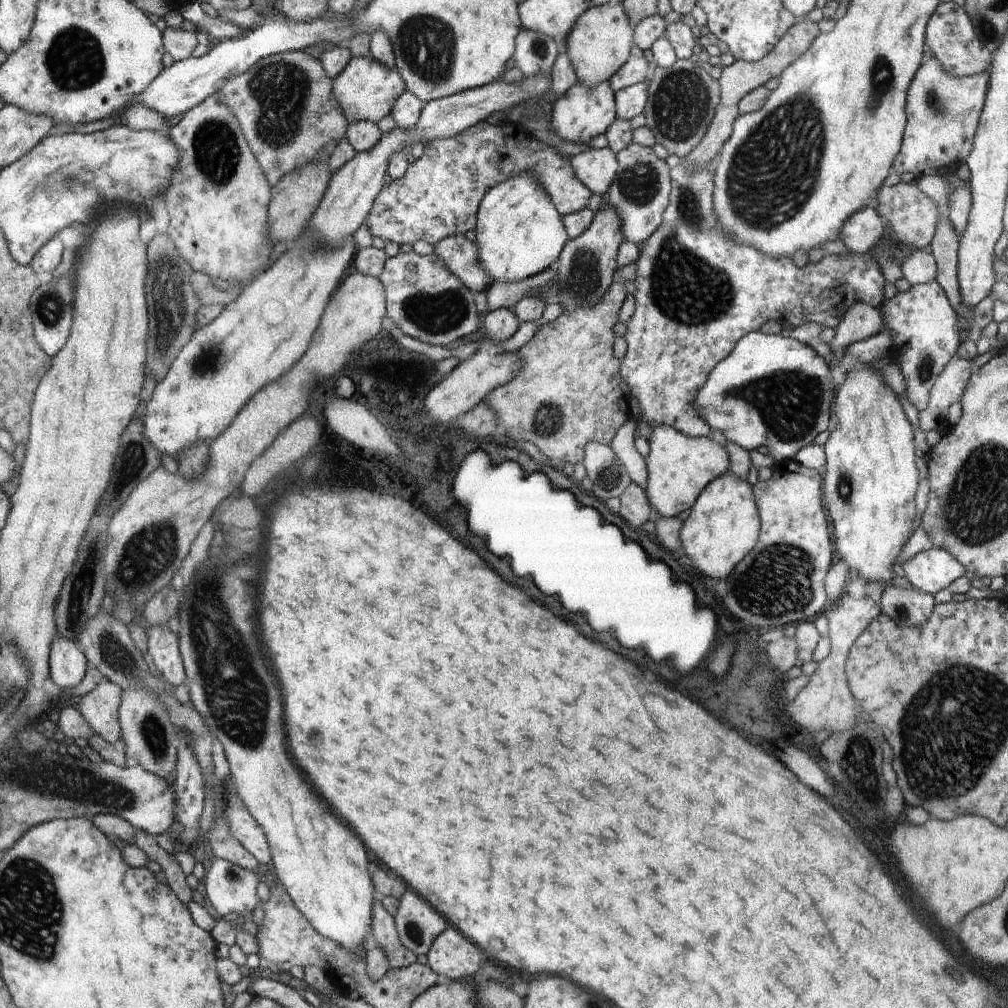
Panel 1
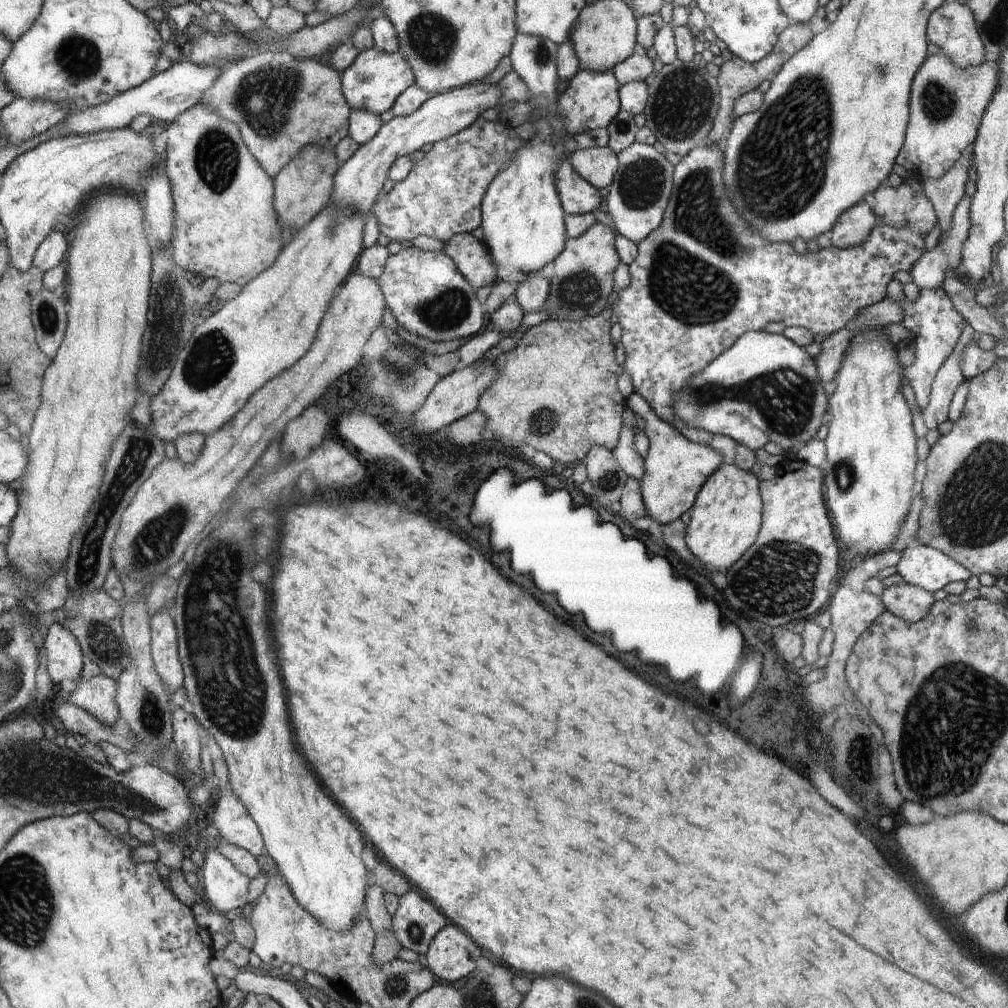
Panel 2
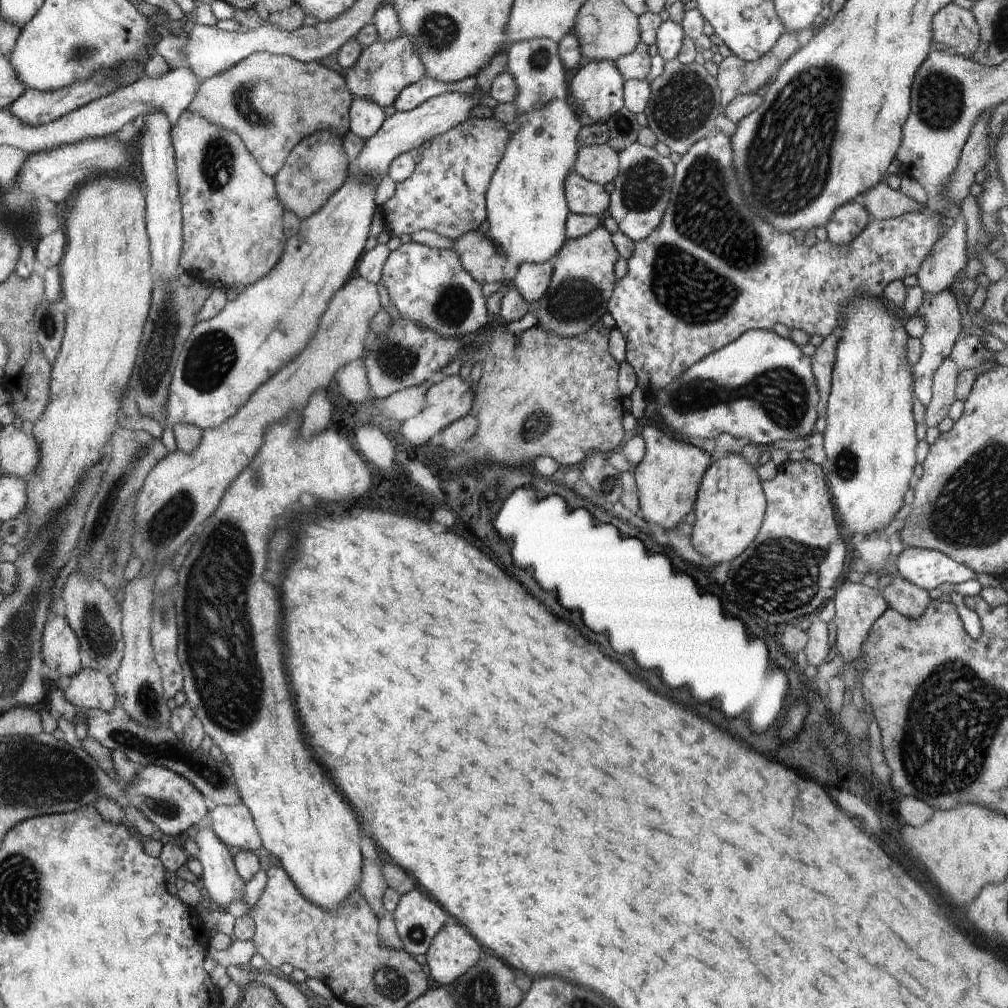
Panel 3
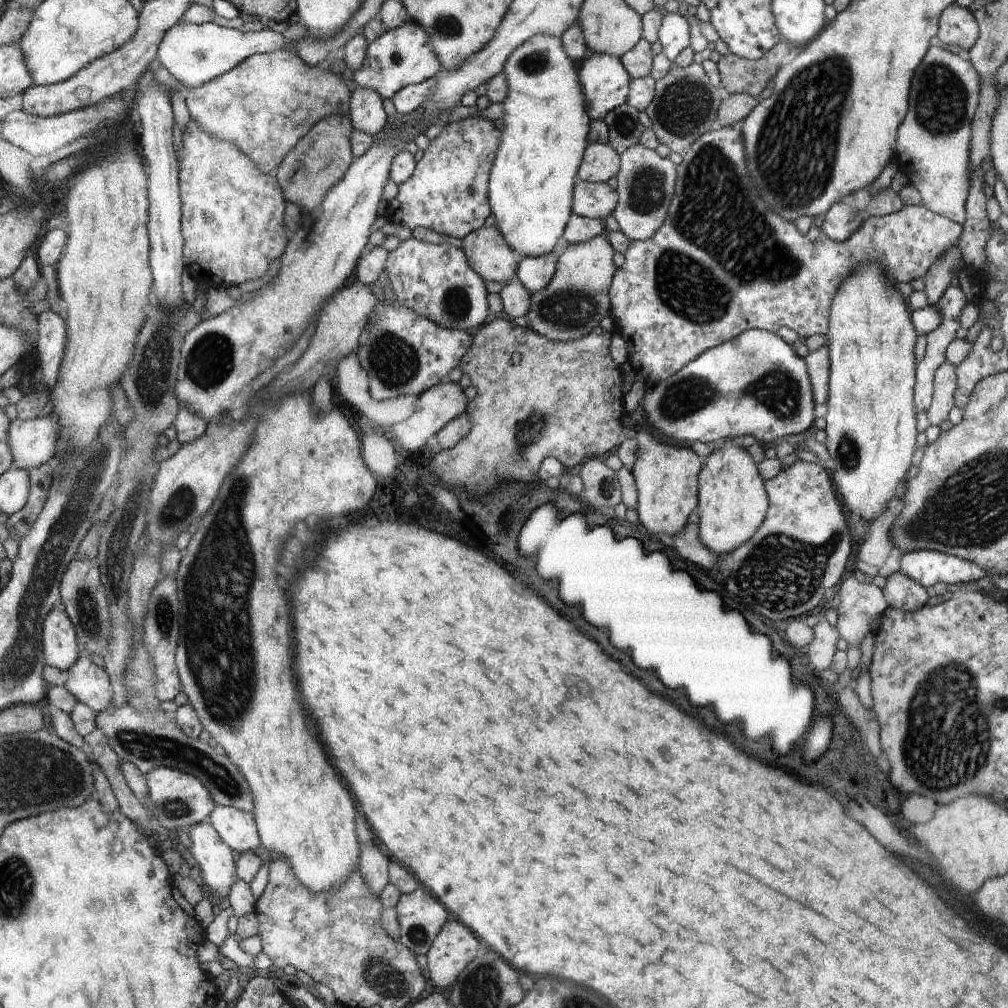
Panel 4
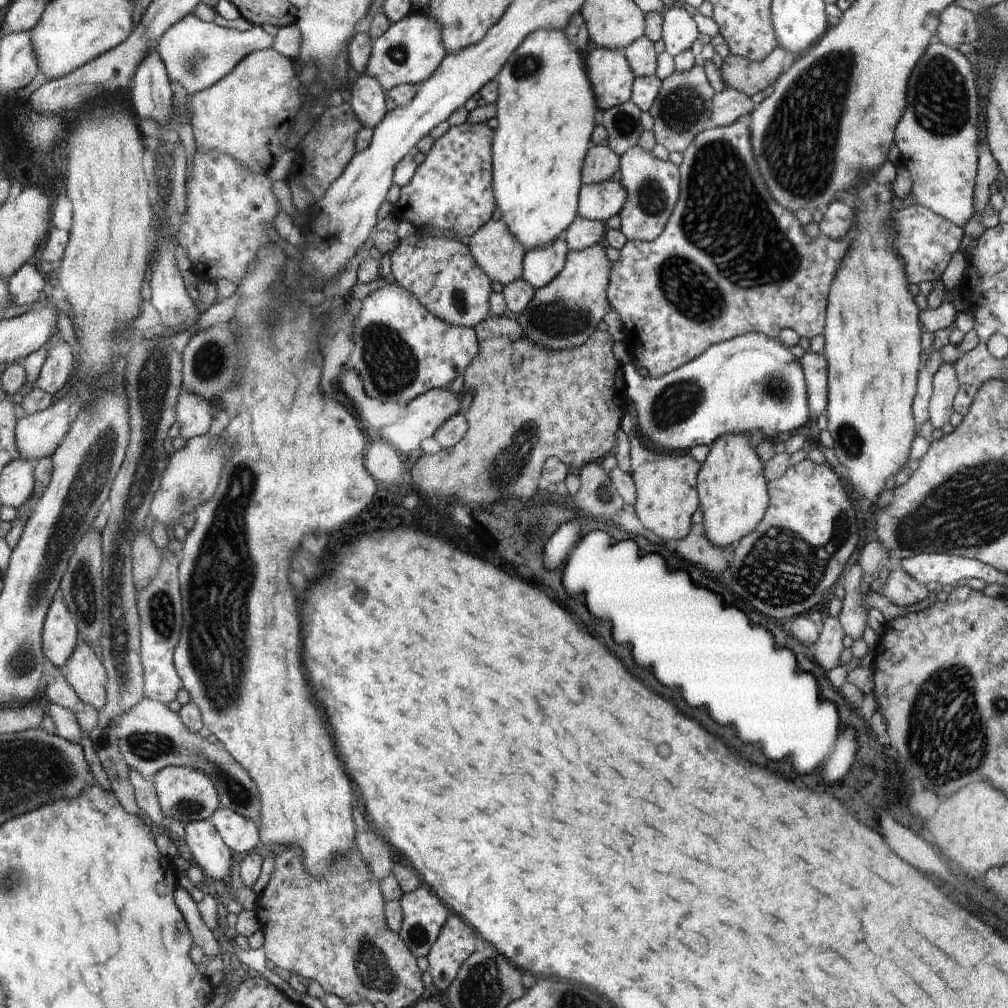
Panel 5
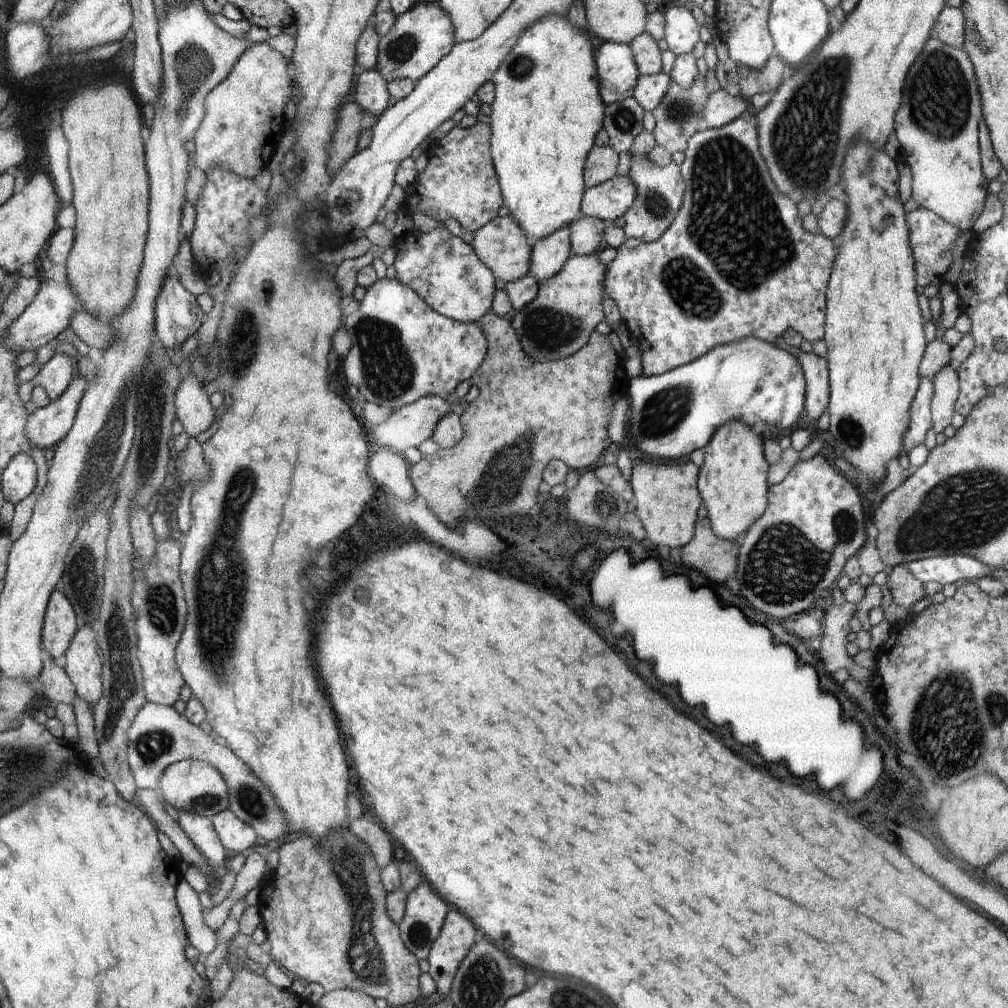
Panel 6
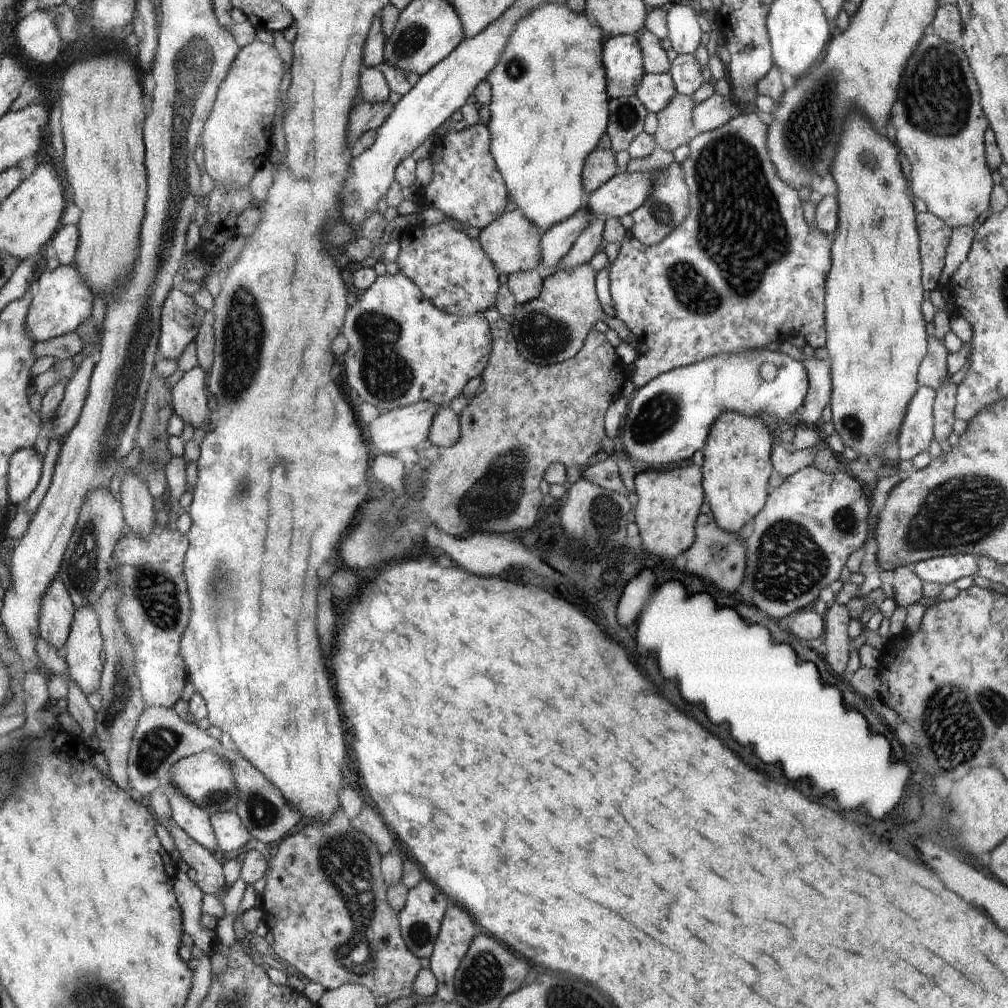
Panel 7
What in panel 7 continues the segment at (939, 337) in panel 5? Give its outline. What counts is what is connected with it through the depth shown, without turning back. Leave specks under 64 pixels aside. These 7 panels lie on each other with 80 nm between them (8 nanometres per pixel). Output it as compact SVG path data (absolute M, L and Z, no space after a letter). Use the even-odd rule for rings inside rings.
M921 385L908 405L899 430L899 458L912 460L922 450L928 450L934 436L933 404L936 391Z

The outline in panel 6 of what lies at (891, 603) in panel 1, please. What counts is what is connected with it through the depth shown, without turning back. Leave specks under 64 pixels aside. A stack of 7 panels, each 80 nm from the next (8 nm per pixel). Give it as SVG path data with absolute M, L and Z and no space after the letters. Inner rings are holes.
M896 565L888 577L893 601L910 609L926 596L923 584L904 566Z

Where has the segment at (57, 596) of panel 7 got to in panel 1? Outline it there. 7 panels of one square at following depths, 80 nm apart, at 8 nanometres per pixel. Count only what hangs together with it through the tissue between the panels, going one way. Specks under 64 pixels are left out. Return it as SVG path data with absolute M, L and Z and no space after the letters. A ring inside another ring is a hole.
M56 634L56 638L50 644L48 656L48 668L53 685L72 689L84 680L87 666L87 659L78 644L64 638L62 634Z

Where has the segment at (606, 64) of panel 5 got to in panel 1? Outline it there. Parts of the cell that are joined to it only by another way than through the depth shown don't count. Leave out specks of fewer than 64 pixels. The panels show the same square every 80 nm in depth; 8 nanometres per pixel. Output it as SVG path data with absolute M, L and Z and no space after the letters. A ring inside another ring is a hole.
M577 80L576 85L564 92L549 108L552 128L556 136L562 142L576 142L576 144L588 142L598 134L605 134L606 130L616 121L616 102L614 90L609 80L596 84L594 88L586 88L582 80Z

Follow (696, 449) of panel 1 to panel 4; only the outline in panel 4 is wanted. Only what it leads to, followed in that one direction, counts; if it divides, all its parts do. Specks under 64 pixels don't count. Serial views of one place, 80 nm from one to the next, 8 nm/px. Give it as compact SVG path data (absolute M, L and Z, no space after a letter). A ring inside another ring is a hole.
M642 430L634 434L634 438L638 443L638 454L636 462L633 464L631 473L634 475L637 486L637 503L636 508L640 522L650 532L658 534L664 532L668 536L677 535L688 522L688 516L698 504L698 483L699 472L702 470L704 460L702 460L694 451L693 447L678 447L677 445L670 445L659 442L650 432Z

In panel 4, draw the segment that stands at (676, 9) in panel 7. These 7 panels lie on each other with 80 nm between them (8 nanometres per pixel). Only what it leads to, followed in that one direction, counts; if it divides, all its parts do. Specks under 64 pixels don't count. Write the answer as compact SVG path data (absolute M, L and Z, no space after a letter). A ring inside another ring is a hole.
M668 13L661 22L658 38L662 52L673 61L685 48L690 47L690 25L680 14Z

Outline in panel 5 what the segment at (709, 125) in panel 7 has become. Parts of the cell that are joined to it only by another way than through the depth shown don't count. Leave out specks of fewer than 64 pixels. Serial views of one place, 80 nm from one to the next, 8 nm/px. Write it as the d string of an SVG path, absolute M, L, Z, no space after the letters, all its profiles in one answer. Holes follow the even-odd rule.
M725 88L713 96L711 117L714 127L734 124L740 116L750 114L754 108L756 104L747 94Z

